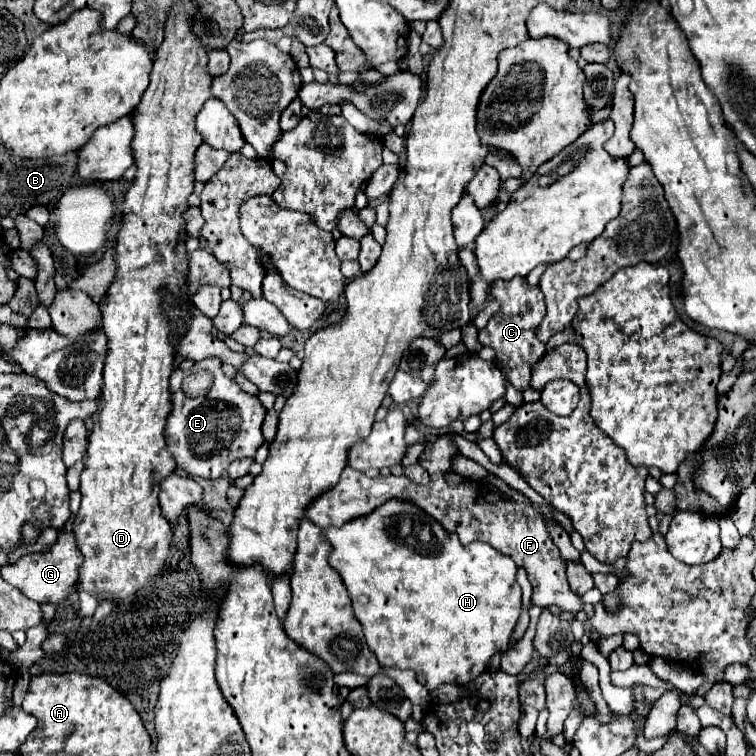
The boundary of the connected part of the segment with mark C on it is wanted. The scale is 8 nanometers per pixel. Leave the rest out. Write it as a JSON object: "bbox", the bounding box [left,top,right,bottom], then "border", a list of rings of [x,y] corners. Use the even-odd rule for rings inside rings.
{"bbox":[478,276,546,392],"border":[[[518,276],[514,280],[496,280],[490,286],[490,298],[500,302],[500,310],[488,320],[486,328],[480,330],[478,340],[480,344],[494,348],[494,364],[498,364],[498,368],[502,368],[508,380],[522,392],[530,388],[532,368],[546,354],[546,344],[536,338],[536,328],[542,322],[542,316],[546,316],[544,294],[538,286],[530,286],[526,278]]]}

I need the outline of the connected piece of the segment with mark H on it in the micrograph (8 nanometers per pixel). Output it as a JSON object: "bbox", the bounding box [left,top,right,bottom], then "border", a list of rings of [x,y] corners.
{"bbox":[324,498,522,692],"border":[[[390,498],[384,504],[380,504],[378,508],[374,508],[374,512],[354,518],[350,520],[350,524],[344,524],[340,528],[326,528],[324,530],[324,538],[328,540],[328,544],[332,546],[330,552],[330,566],[340,574],[342,582],[346,584],[348,596],[352,600],[352,610],[354,616],[358,618],[358,622],[362,624],[366,642],[370,646],[370,650],[374,652],[374,656],[378,658],[378,664],[384,668],[400,668],[400,670],[414,670],[418,676],[418,682],[424,684],[430,692],[434,688],[438,688],[444,682],[450,684],[466,684],[470,680],[474,680],[474,676],[478,676],[478,672],[484,672],[488,668],[488,660],[494,652],[502,650],[506,652],[512,644],[510,644],[510,634],[518,622],[520,616],[520,598],[522,598],[522,590],[516,582],[516,564],[510,556],[498,552],[496,548],[492,548],[486,542],[470,542],[470,544],[462,544],[458,540],[456,534],[446,532],[432,516],[428,516],[422,508],[418,508],[416,504],[412,504],[410,500],[402,500],[402,498]]]}

